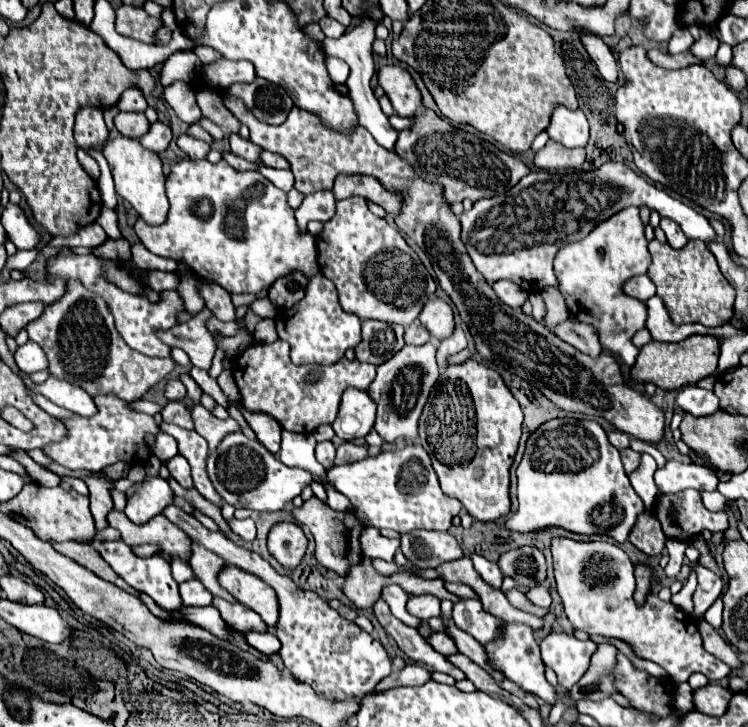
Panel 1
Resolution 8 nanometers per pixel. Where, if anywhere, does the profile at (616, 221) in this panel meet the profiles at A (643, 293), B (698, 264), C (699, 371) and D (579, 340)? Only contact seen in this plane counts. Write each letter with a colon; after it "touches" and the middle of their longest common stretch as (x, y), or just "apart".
A: touches (631, 295)
B: touches (650, 256)
C: touches (636, 358)
D: touches (591, 326)

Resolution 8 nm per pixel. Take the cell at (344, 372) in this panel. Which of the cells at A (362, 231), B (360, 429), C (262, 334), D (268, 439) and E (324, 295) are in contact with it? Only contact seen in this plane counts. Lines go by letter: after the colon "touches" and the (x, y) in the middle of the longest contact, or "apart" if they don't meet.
A: apart
B: touches (341, 397)
C: touches (265, 343)
D: touches (264, 413)
E: touches (307, 363)

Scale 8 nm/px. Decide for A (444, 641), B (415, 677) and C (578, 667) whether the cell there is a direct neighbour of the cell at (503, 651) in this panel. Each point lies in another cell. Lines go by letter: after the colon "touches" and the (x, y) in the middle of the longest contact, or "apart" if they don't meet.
A: apart
B: apart
C: touches (540, 653)

